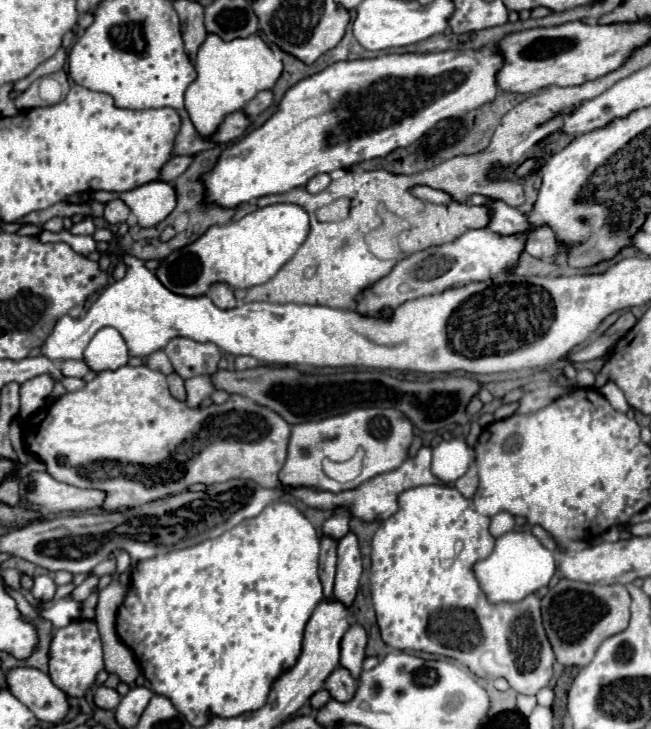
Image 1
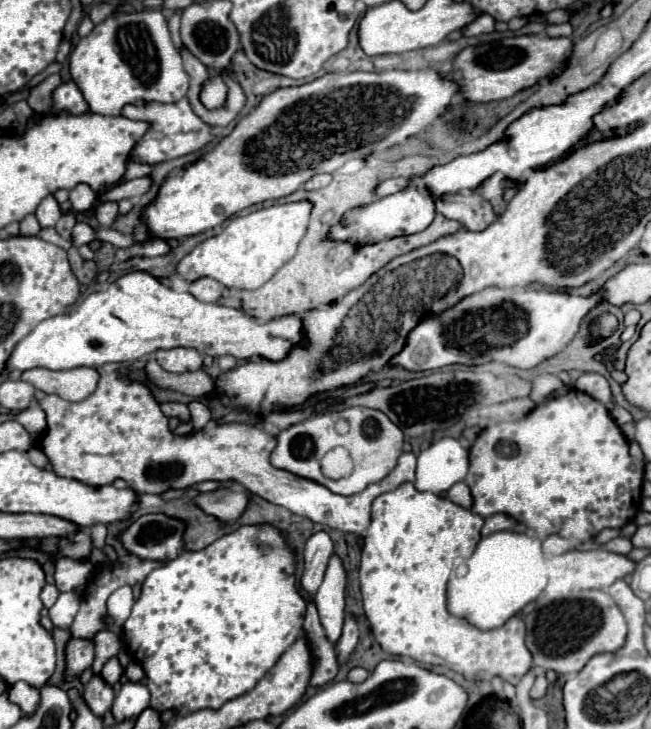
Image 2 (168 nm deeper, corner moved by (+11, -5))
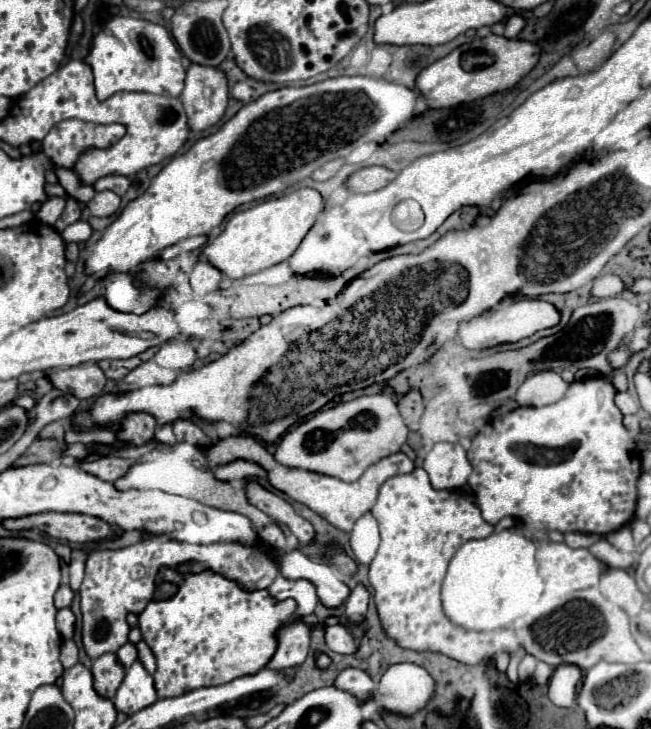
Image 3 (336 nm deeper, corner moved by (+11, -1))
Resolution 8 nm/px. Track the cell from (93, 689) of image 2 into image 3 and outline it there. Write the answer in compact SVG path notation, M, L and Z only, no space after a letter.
M105 653L93 661L91 673L93 673L93 687L95 687L97 695L113 699L123 681L125 669L119 665L119 661L113 653Z

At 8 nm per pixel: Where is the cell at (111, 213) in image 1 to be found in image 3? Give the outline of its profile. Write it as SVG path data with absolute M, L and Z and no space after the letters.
M101 191L89 201L89 211L93 217L111 217L119 209L119 201L119 195L113 191Z

